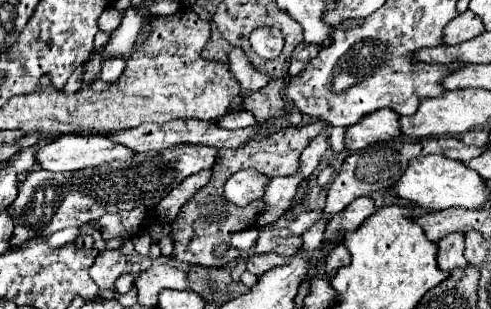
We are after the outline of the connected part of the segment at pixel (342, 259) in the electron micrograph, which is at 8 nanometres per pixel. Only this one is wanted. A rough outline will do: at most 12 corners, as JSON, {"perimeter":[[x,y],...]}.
{"perimeter":[[338,244],[326,260],[326,274],[350,264],[344,244]]}

